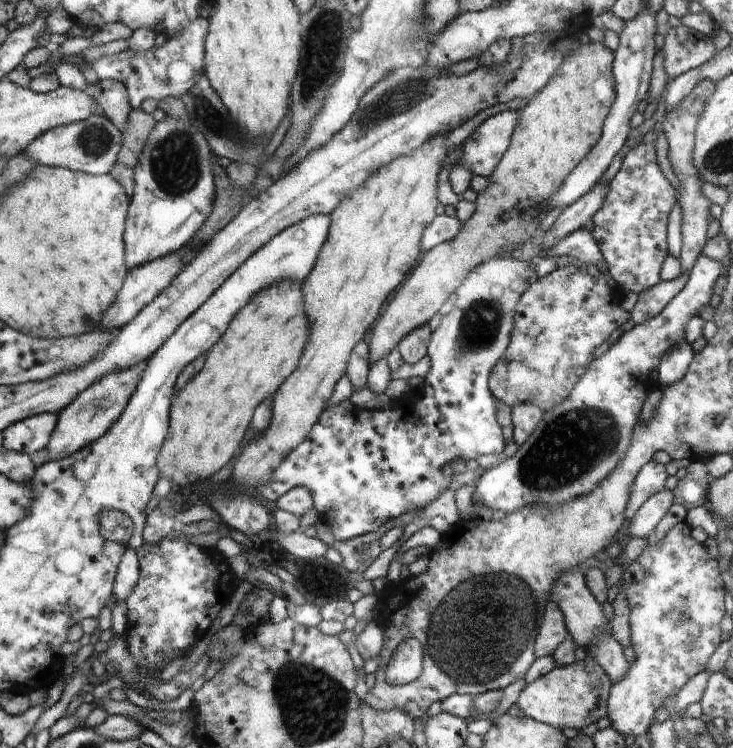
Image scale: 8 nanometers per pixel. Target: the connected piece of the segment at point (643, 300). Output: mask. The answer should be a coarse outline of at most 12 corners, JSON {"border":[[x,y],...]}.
{"border":[[682,271],[673,280],[643,290],[632,322],[660,314],[688,282]]}

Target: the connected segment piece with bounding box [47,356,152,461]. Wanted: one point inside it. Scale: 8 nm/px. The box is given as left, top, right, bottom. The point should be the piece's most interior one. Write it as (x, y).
(92, 415)

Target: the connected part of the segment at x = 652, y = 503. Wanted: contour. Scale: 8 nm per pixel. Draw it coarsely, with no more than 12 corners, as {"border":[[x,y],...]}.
{"border":[[674,490],[653,494],[629,520],[632,537],[648,537],[675,503]]}

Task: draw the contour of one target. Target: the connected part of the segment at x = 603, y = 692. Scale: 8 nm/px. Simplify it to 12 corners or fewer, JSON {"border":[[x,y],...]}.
{"border":[[588,653],[527,684],[515,704],[560,730],[608,714],[613,684]]}

